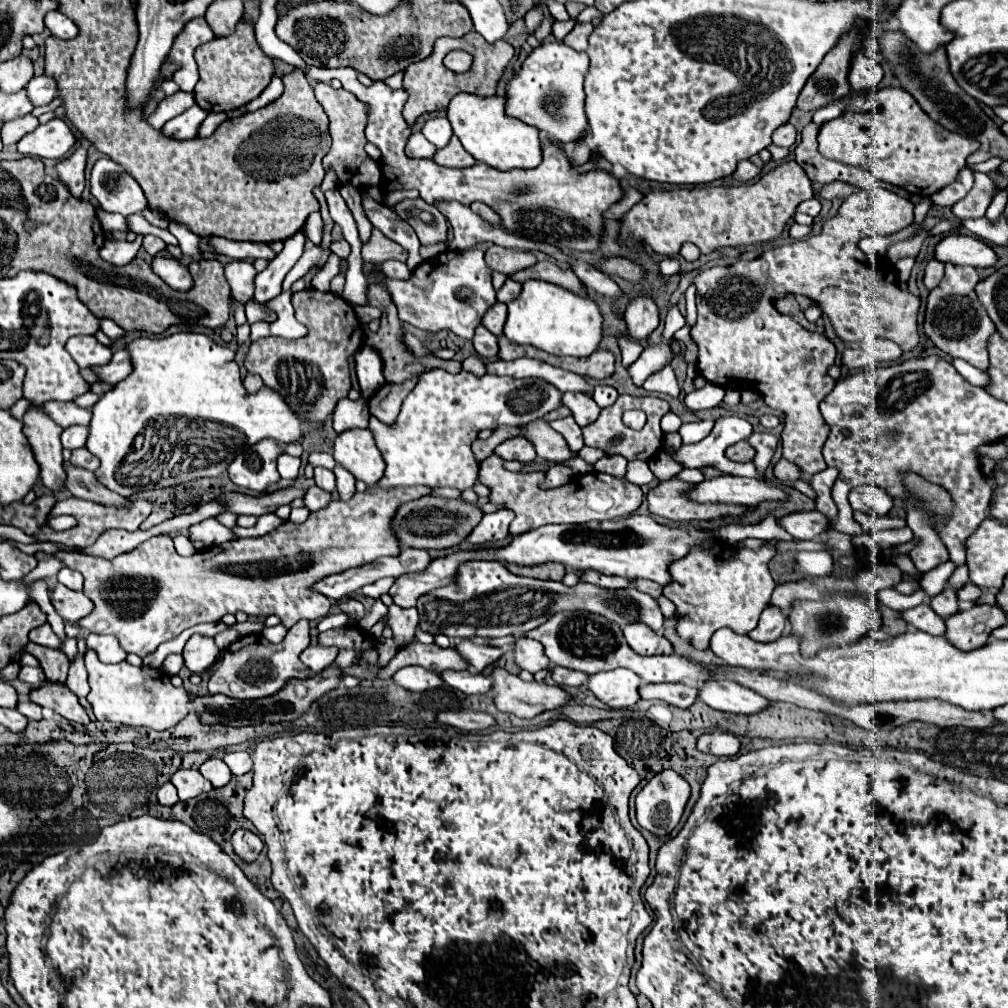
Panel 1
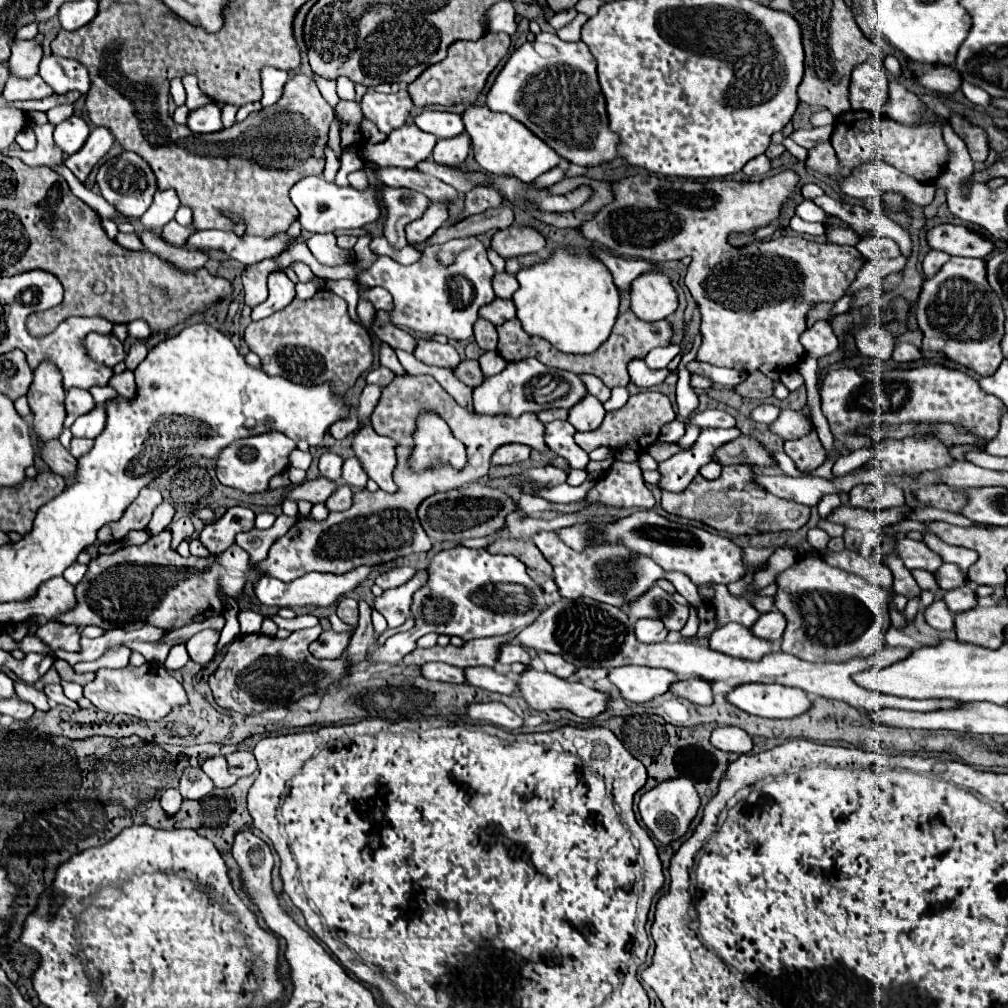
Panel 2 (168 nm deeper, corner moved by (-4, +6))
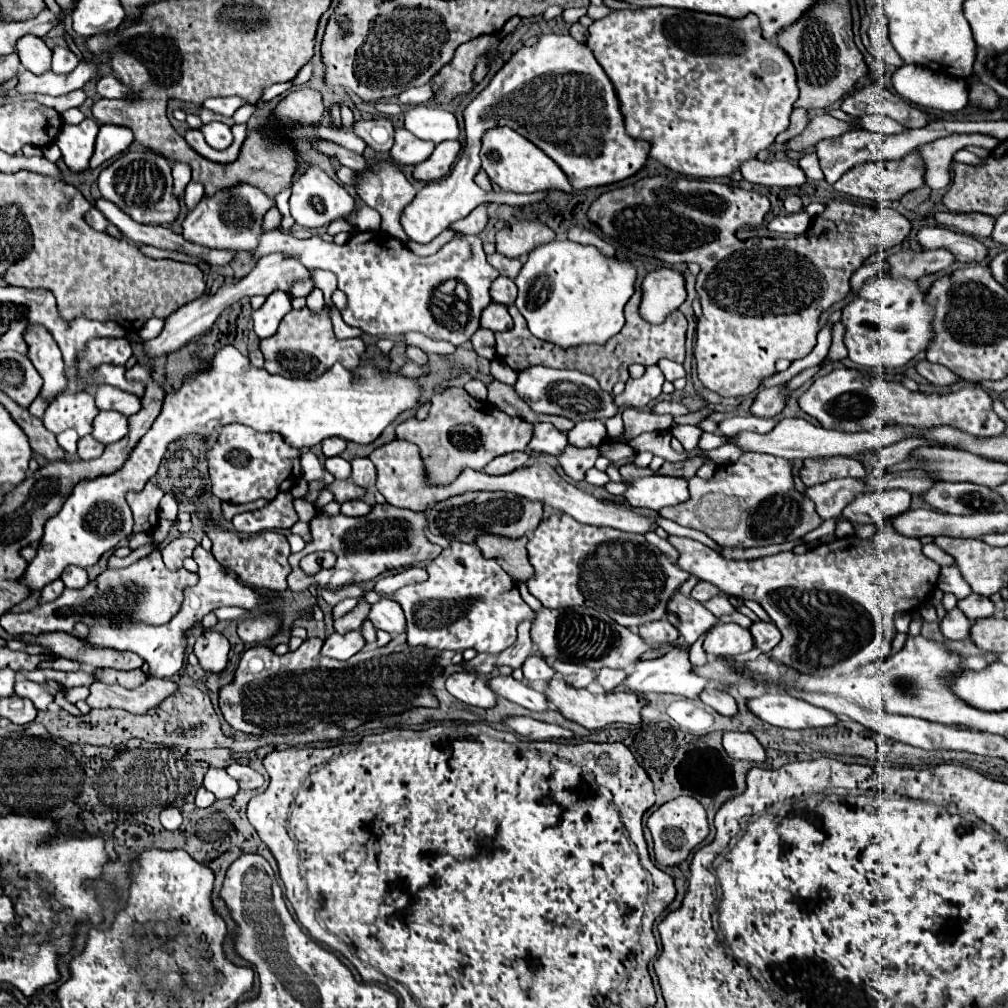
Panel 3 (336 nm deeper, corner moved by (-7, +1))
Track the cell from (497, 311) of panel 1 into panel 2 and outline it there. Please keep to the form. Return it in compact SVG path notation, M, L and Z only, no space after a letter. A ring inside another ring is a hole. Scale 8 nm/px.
M496 298L496 300L490 302L488 306L480 308L480 318L490 320L494 326L500 326L500 324L512 320L514 316L516 316L516 308L514 308L514 302L512 302L512 300Z

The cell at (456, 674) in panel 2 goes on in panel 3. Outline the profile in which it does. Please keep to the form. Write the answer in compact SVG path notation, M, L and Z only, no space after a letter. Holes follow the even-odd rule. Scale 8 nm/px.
M453 673L447 677L447 691L459 701L475 707L489 709L495 705L497 695L487 687L485 679L475 673Z

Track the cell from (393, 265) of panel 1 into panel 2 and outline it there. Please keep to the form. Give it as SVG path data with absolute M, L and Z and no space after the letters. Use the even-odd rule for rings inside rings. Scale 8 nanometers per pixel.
M384 186L380 192L380 202L382 202L382 208L386 210L384 238L395 249L401 249L408 245L404 231L406 224L410 224L412 220L424 214L428 206L428 198L408 188Z

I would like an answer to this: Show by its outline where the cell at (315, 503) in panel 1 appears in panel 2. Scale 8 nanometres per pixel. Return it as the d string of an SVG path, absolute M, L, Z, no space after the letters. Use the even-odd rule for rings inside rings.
M344 484L344 486L340 486L330 498L328 498L328 502L326 502L326 506L330 508L330 510L348 510L350 506L352 506L352 490Z

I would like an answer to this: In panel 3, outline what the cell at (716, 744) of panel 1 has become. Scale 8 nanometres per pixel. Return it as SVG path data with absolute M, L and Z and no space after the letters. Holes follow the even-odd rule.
M739 731L723 733L723 749L733 759L745 759L751 763L765 761L765 749L753 737L753 733L739 733Z

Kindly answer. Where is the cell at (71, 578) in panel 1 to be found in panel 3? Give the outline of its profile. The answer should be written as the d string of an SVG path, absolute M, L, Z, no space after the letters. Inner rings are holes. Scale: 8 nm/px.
M75 565L67 567L67 569L63 571L63 577L61 577L61 579L63 579L65 587L69 587L69 589L79 589L79 587L87 585L87 581L89 581L87 571L85 571L83 567L75 567Z

